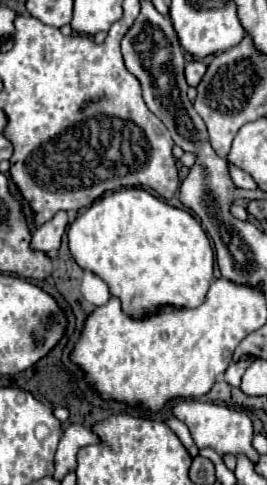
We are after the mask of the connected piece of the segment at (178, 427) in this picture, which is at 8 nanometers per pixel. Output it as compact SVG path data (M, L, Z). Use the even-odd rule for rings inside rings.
M173 416L167 420L167 424L169 424L169 428L171 428L179 438L181 438L183 446L187 448L187 452L189 452L191 456L197 456L197 446L195 446L195 442L193 442L193 438L191 438L187 426L185 426L183 422L179 422L177 418L173 418Z

